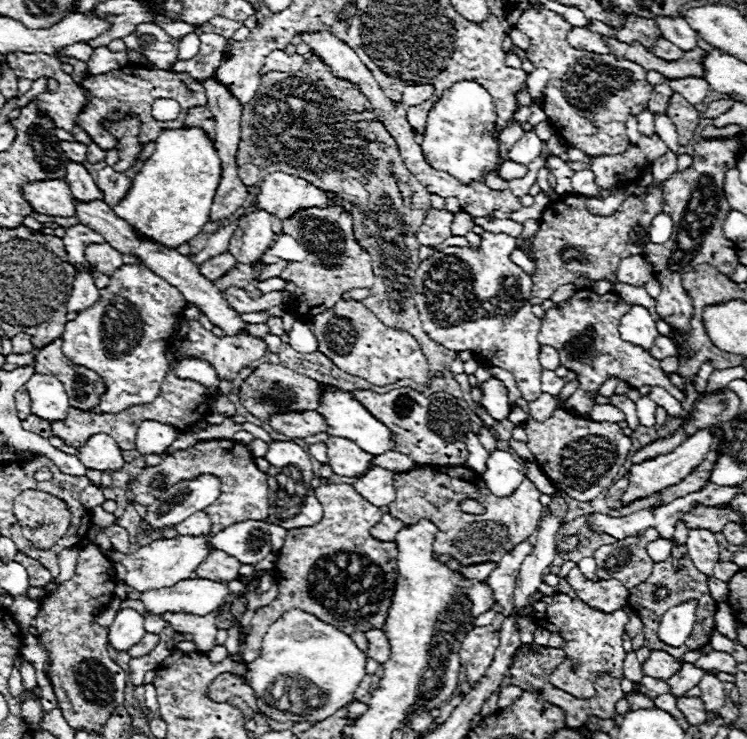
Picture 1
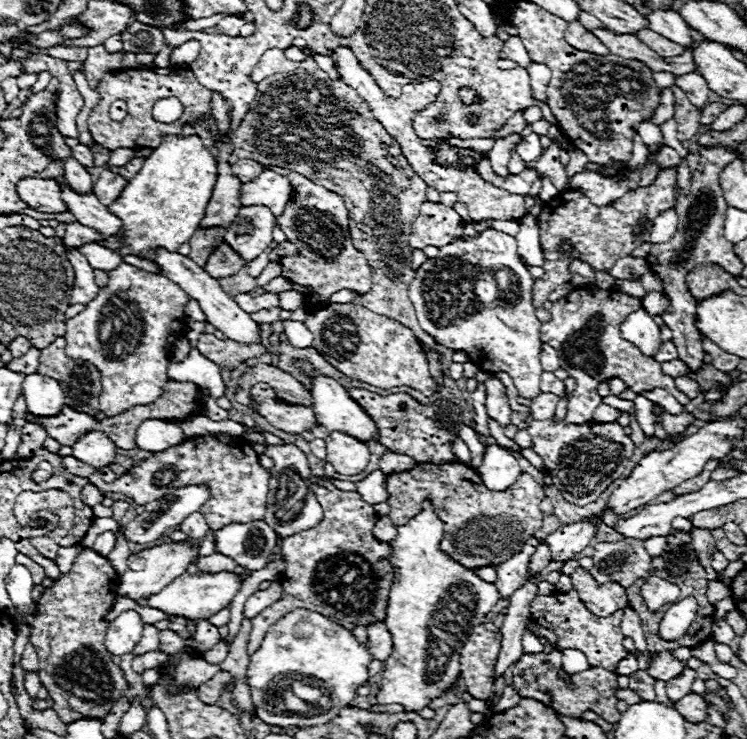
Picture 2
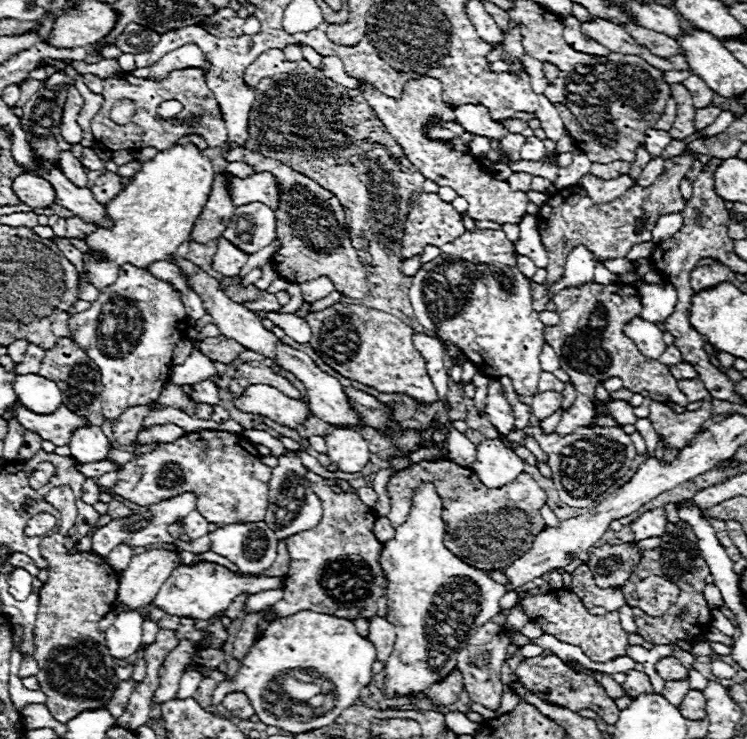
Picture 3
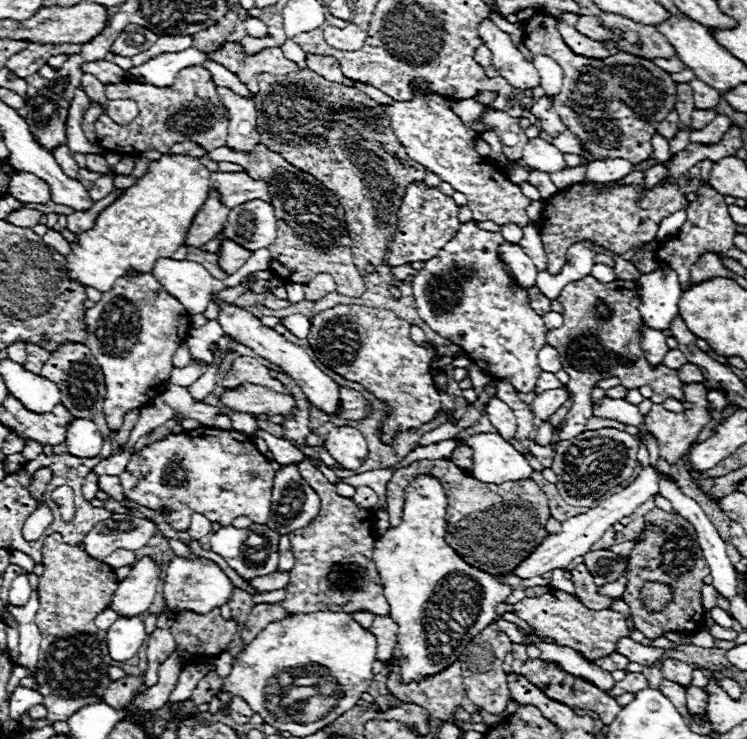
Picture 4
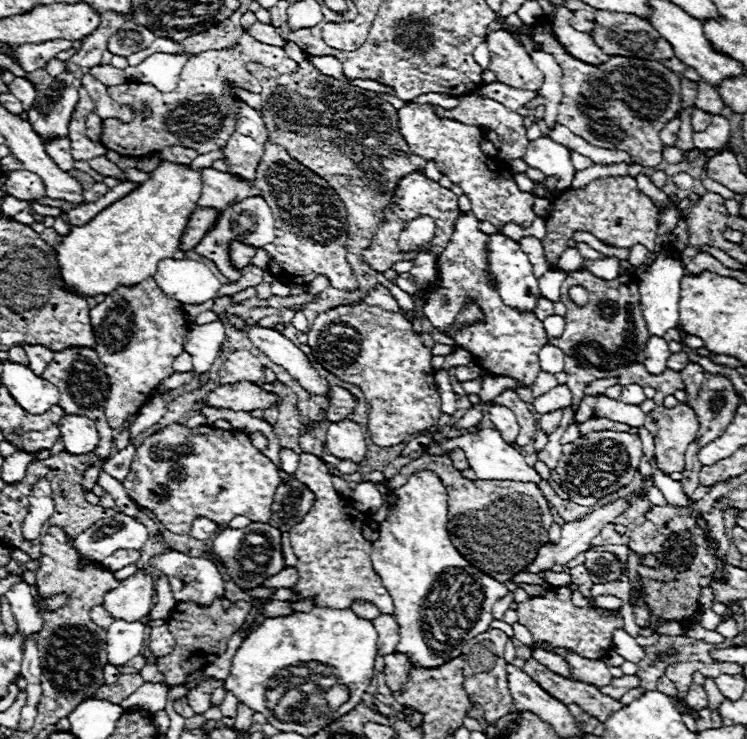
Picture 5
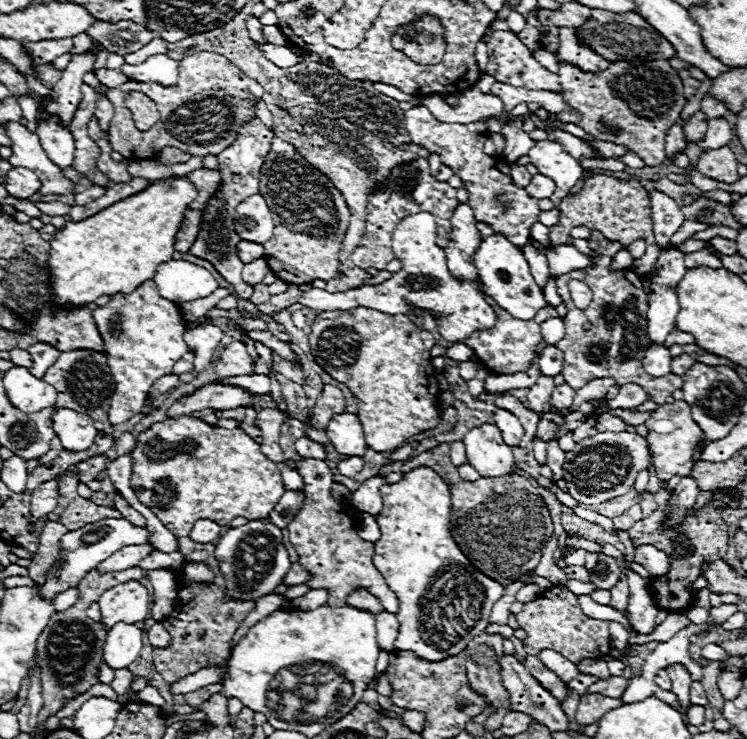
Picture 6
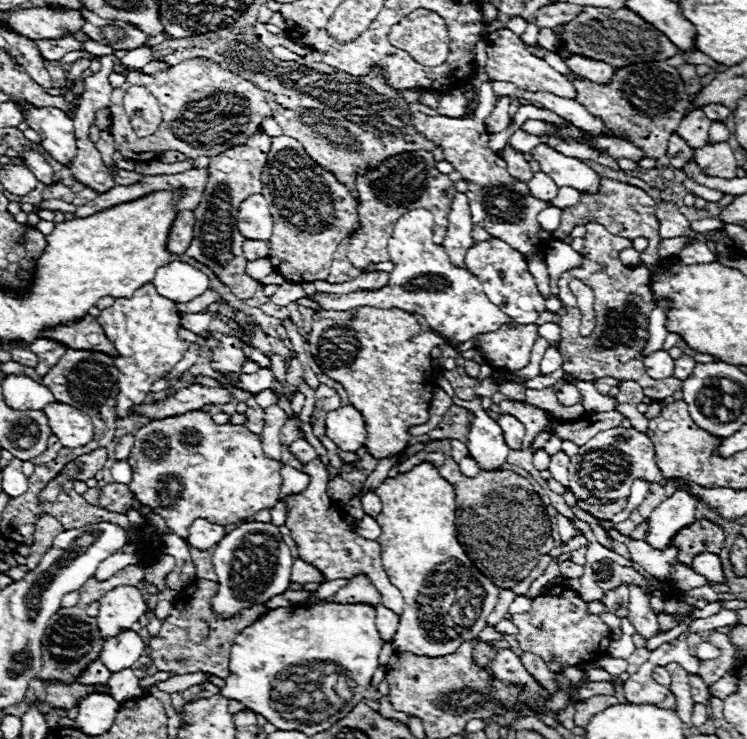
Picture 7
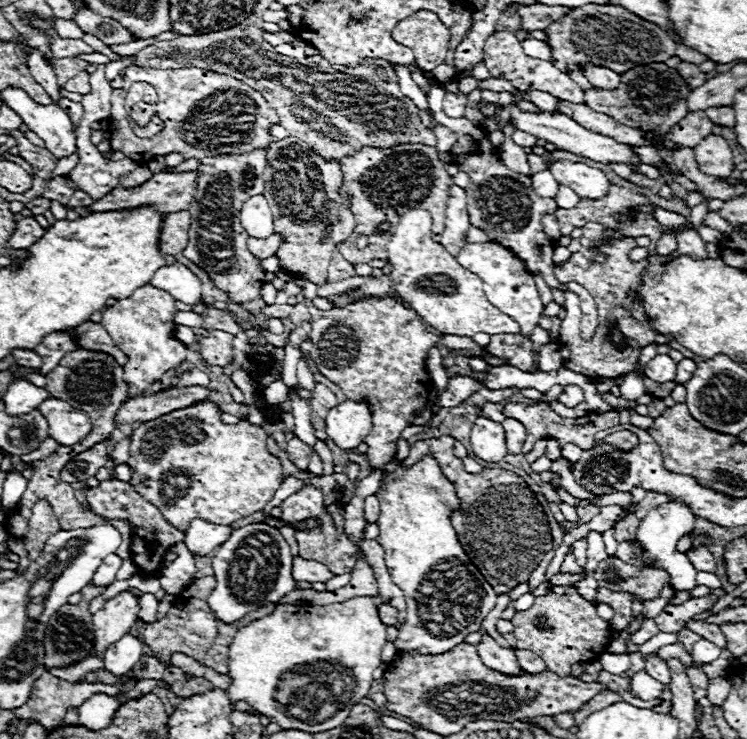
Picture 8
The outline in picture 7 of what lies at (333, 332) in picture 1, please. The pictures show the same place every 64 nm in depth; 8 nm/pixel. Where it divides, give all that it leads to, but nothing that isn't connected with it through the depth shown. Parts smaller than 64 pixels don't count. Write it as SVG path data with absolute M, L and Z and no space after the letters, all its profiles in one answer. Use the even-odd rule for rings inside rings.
M350 308L348 312L316 312L310 332L310 354L320 370L344 386L350 402L364 414L368 432L366 448L376 460L390 458L408 446L408 428L424 424L428 420L430 402L436 390L430 350L440 344L448 344L448 338L426 332L412 312L400 312L400 308Z

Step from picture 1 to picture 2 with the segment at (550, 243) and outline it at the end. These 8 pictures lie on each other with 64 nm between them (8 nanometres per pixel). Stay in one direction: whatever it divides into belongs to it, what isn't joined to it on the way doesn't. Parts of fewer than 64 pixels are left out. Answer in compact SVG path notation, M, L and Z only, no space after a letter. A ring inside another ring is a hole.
M666 168L660 172L654 184L646 188L628 190L622 198L608 206L594 206L580 190L562 190L558 196L554 196L550 202L542 206L542 212L538 216L540 226L540 244L544 250L544 276L540 280L534 280L532 296L534 296L534 308L542 308L544 302L548 302L548 296L556 286L570 280L568 266L580 254L586 262L594 266L594 270L610 270L614 262L622 256L628 256L636 246L650 240L650 230L654 224L654 218L666 210L672 210L676 204L676 176L678 168Z

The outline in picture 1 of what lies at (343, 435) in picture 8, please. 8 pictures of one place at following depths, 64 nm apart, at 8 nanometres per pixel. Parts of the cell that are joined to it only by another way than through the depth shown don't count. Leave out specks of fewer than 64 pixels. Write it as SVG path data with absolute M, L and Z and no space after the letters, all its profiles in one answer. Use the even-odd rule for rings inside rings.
M330 436L326 440L326 446L328 446L328 464L338 476L358 478L372 464L372 454L364 452L356 442L348 438Z

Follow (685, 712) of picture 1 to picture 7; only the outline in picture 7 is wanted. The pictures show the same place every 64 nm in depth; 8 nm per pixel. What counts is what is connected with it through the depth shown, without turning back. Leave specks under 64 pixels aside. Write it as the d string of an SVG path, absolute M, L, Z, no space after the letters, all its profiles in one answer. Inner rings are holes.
M690 674L690 684L692 684L692 700L694 702L706 702L710 698L708 694L708 686L704 684L704 680L698 674Z

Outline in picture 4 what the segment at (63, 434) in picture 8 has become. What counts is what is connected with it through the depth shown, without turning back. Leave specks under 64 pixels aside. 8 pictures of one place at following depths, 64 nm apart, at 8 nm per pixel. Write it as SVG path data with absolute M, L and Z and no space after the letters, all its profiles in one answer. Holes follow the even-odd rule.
M74 418L66 428L66 446L72 456L90 458L96 456L102 448L102 436L92 420Z

